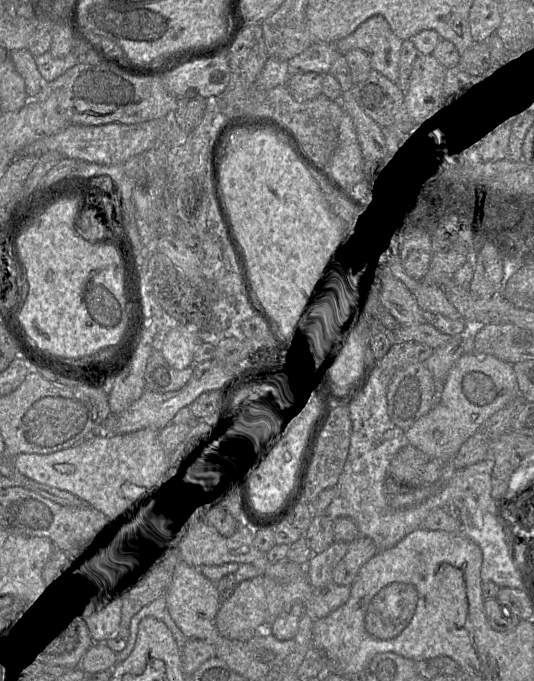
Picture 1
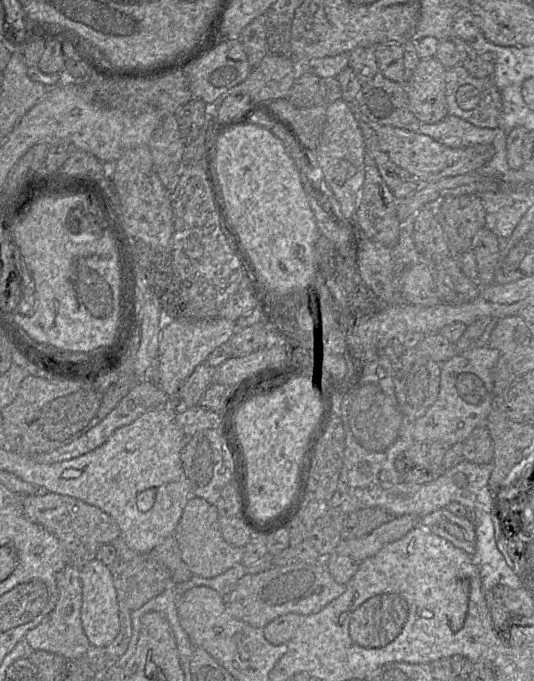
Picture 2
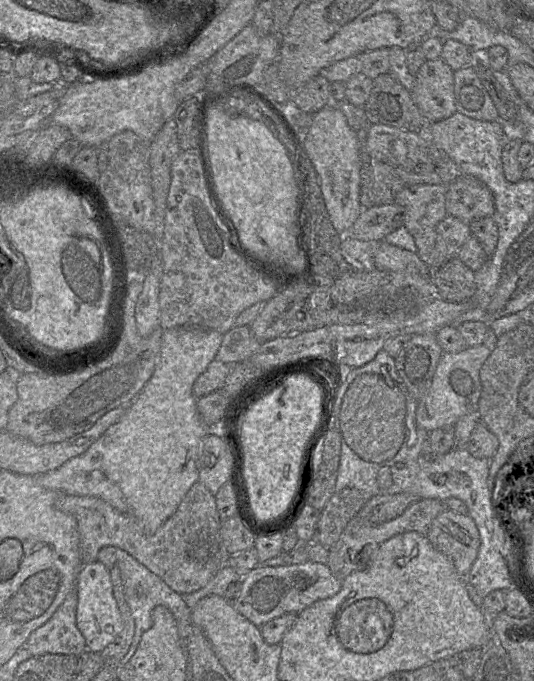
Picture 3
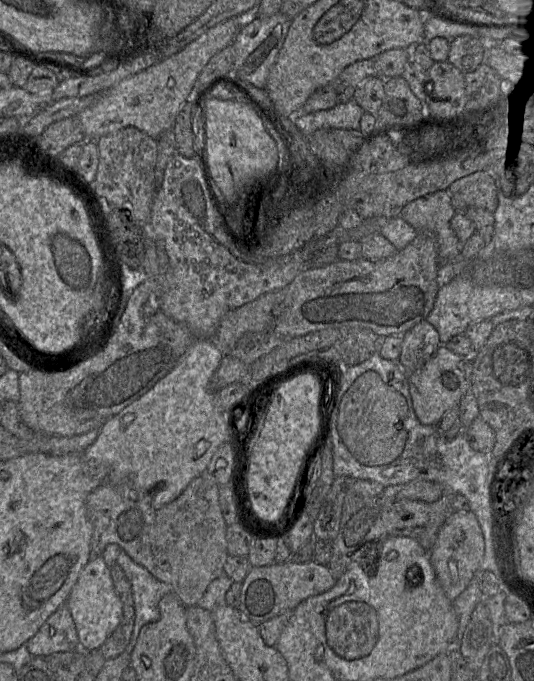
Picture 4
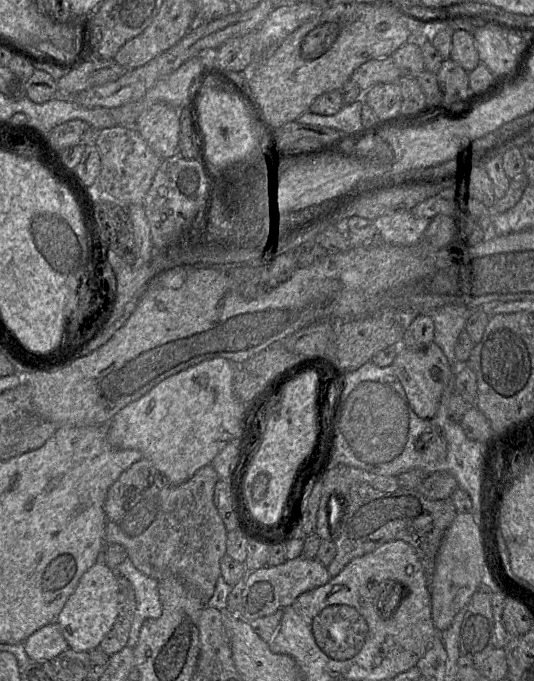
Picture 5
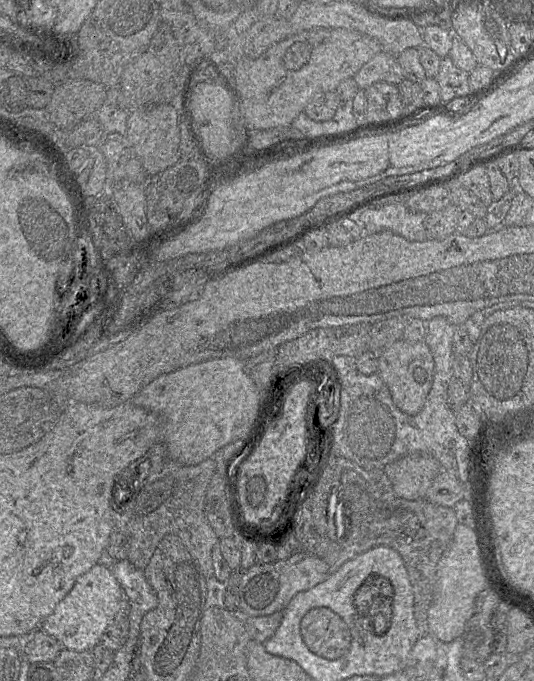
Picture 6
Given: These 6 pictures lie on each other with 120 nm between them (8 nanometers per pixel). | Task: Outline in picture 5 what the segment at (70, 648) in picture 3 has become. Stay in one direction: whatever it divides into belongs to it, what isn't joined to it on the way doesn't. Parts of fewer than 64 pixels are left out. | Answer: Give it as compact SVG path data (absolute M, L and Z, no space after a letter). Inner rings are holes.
M55 621L41 627L24 641L24 648L32 660L51 660L69 646L59 624Z

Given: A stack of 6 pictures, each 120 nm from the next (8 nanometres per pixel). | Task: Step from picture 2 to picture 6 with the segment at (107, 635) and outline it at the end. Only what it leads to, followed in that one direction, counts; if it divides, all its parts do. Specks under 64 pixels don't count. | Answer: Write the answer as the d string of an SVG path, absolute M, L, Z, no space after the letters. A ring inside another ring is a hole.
M96 563L79 576L71 591L57 604L39 629L57 639L63 646L76 652L92 651L114 619L126 594L111 572L111 567Z

